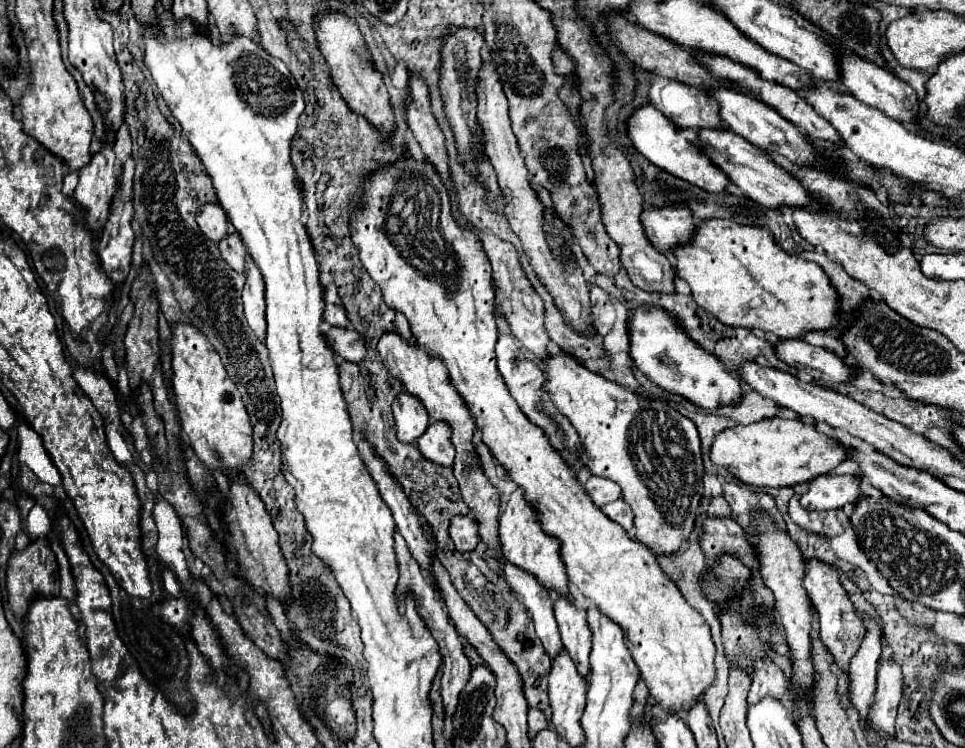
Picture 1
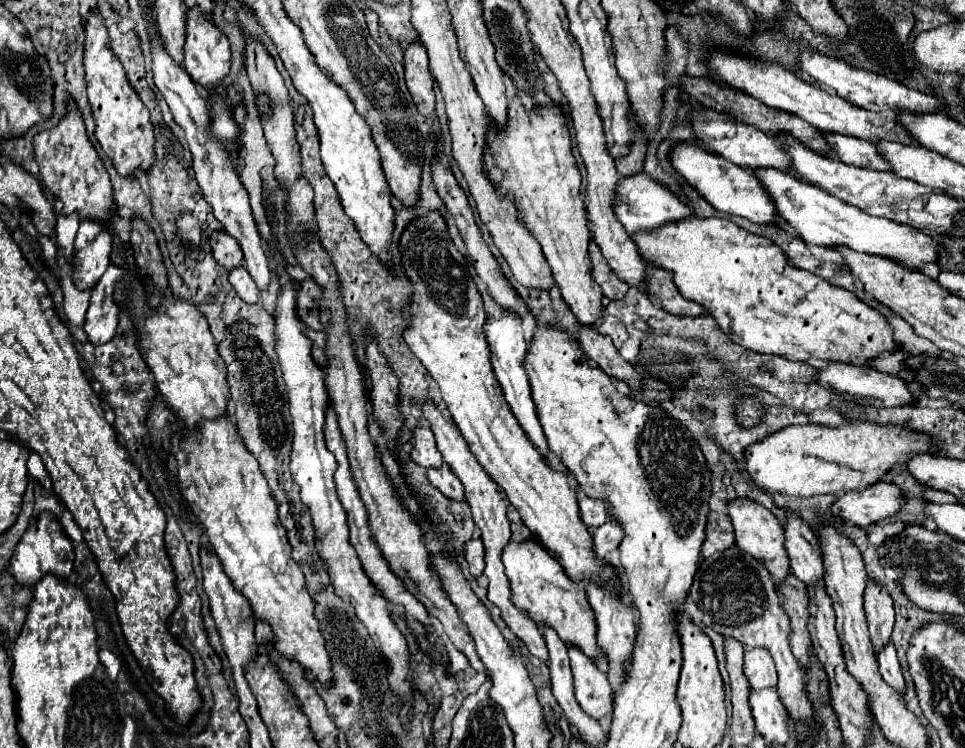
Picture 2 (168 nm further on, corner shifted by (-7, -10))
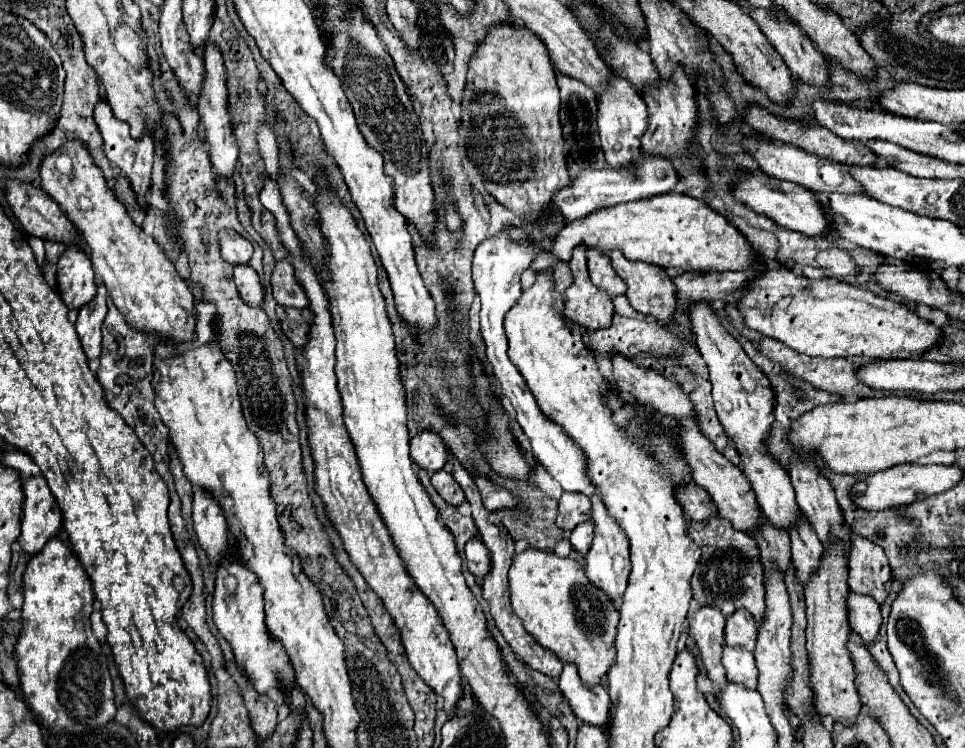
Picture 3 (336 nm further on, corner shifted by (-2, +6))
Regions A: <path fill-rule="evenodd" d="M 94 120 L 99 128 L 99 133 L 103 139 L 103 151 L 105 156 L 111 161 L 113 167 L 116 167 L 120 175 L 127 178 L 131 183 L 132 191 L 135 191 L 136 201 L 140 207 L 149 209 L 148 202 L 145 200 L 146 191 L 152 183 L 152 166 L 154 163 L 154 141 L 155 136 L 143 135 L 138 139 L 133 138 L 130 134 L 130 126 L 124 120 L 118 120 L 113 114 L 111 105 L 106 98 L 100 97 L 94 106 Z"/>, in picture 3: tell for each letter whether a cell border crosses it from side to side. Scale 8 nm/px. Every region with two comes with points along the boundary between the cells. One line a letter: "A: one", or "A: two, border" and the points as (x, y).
A: one

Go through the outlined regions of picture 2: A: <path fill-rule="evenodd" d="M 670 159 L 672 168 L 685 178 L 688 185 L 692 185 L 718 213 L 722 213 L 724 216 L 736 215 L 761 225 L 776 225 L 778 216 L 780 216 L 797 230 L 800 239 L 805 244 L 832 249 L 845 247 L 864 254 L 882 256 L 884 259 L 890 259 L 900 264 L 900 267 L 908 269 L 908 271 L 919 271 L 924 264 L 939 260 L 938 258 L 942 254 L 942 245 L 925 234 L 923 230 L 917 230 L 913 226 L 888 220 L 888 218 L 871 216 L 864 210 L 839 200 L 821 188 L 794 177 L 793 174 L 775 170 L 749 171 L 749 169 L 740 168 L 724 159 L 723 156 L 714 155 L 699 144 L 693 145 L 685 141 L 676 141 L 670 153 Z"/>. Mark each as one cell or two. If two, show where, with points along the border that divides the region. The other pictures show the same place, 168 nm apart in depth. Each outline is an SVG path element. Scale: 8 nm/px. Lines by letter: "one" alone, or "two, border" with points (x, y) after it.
A: two, border (753, 171), (774, 202), (779, 215)

